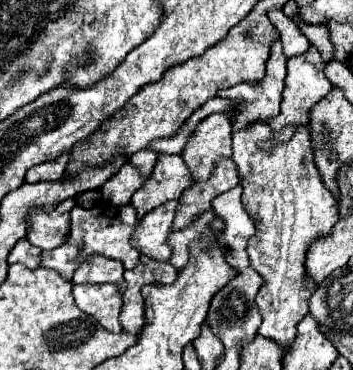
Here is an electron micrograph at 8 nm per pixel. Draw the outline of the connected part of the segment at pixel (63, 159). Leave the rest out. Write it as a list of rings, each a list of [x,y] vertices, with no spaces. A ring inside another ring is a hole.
[[[61,154],[59,158],[51,160],[51,162],[41,162],[39,166],[33,166],[31,170],[27,170],[25,174],[25,182],[41,182],[41,180],[59,180],[65,170],[67,170],[67,164],[71,162],[71,156],[69,154]]]

